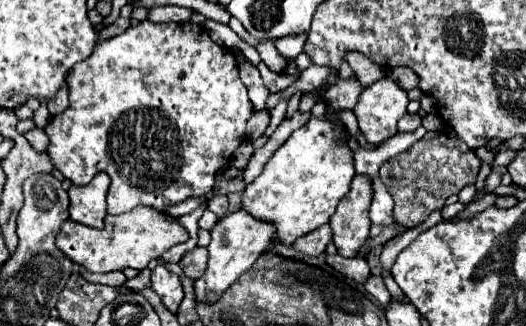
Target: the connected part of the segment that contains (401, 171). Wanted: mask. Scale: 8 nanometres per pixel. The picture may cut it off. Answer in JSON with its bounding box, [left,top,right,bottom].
[380,132,482,228]

